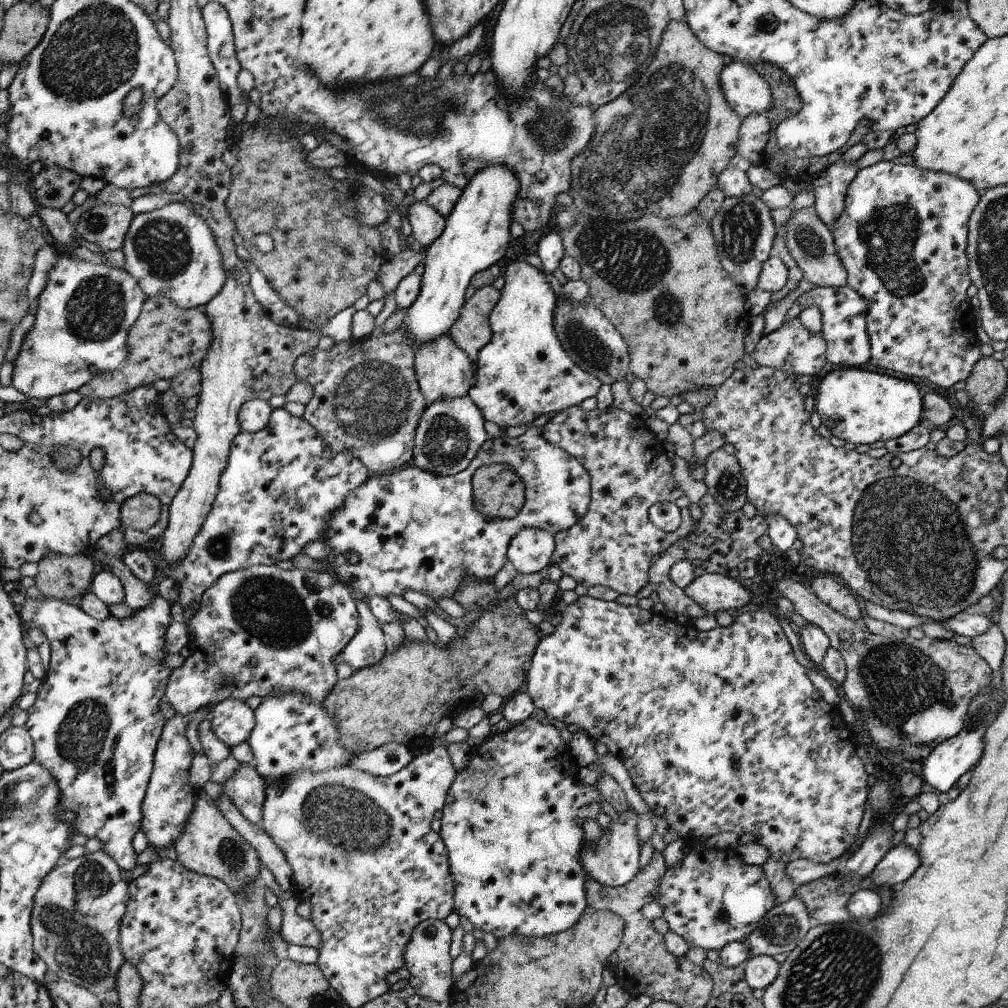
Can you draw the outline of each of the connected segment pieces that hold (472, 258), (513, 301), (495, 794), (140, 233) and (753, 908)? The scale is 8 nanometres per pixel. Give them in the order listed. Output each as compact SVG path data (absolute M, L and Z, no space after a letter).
M486 165L463 188L458 204L446 218L443 233L426 248L422 290L402 323L407 341L414 350L437 336L449 334L465 305L464 293L470 278L476 272L494 266L506 254L512 210L515 210L520 188L519 178L506 165Z
M519 260L518 262L512 262L504 274L505 284L501 290L504 290L504 298L500 297L500 306L495 306L496 310L492 309L492 334L496 334L496 338L491 338L491 341L488 342L486 346L483 346L480 349L480 362L474 362L475 365L475 385L469 390L469 397L476 402L479 406L479 409L483 411L483 417L495 422L500 426L501 429L504 429L507 426L524 426L532 423L539 416L544 416L544 414L554 414L562 413L563 410L570 409L576 404L580 404L582 400L586 398L592 398L596 396L602 383L599 378L596 378L593 373L590 373L588 370L584 370L583 367L580 367L572 358L571 355L563 349L561 340L555 331L555 306L557 303L556 293L552 289L552 285L546 281L544 274L538 269L532 267L525 260Z
M530 717L526 722L514 725L506 732L490 734L482 744L472 749L468 766L457 772L455 782L442 806L443 815L439 834L443 837L446 845L450 872L454 876L454 884L456 884L456 892L454 892L456 910L454 912L459 916L466 916L474 927L480 928L484 932L492 932L498 939L514 934L528 938L543 937L565 931L579 921L588 906L586 891L588 876L580 864L580 853L584 848L582 823L586 818L595 818L597 814L600 814L600 800L604 798L595 784L584 786L583 783L576 784L572 778L566 778L564 756L568 756L568 748L562 742L562 738L560 738L554 725L545 720L539 721Z
M169 203L152 212L134 216L122 250L124 269L136 279L143 293L149 297L168 297L181 309L188 310L207 305L223 289L223 253L216 244L211 227L188 204Z
M704 844L690 846L690 853L676 866L664 873L659 886L657 899L665 908L664 917L669 924L669 930L679 934L689 944L690 948L700 946L704 950L722 950L729 942L745 941L754 932L764 913L774 905L775 893L762 868L758 865L748 865L740 862L740 858L732 856L727 849L710 849Z

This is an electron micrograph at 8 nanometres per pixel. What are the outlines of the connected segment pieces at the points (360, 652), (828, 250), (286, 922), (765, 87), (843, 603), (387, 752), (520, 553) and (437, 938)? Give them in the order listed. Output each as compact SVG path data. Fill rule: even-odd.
M359 596L356 606L360 612L359 632L340 653L344 662L348 663L354 671L378 664L389 650L389 640L382 632L382 625L372 614L367 600Z
M814 205L791 212L785 226L785 245L806 281L816 287L840 288L847 285L847 270L837 253L831 230L820 220Z
M264 864L260 865L259 876L263 886L272 889L272 892L281 900L278 902L282 909L280 930L285 941L289 944L318 949L322 942L322 934L312 920L297 914L296 909L300 904L300 900L293 895L291 890L281 890L274 875Z
M730 61L719 74L723 95L743 117L766 113L772 104L771 85L748 63Z
M834 575L818 576L811 584L815 595L836 612L852 620L861 617L862 610L854 597L855 594L845 584L838 582Z
M389 743L382 748L354 754L348 766L380 777L408 766L415 756L403 743Z
M536 527L520 529L511 540L508 560L522 574L542 571L552 560L554 536L547 530Z
M423 920L412 930L403 954L405 967L410 973L408 982L414 988L415 994L442 1005L447 1005L451 1000L450 988L452 986L446 986L446 952L451 950L452 937L450 928L446 928L446 921Z

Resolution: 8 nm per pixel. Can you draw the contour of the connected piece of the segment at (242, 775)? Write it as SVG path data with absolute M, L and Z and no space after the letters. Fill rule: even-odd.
M241 763L241 768L223 784L223 788L236 808L249 821L260 825L265 785L265 780L257 773L252 763Z

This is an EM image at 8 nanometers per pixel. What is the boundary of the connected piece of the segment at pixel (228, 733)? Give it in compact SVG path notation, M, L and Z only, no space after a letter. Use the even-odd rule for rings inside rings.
M228 699L214 704L210 720L215 735L232 749L251 736L255 728L255 711L244 701Z

